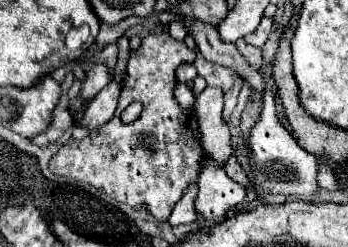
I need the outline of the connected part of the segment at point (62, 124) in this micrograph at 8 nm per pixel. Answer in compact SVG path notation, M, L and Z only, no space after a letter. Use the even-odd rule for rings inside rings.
M63 95L63 103L57 105L53 125L51 125L45 133L37 135L33 141L35 141L39 147L47 147L47 145L51 145L53 141L57 141L59 137L63 137L63 133L65 133L71 125L73 125L73 117L71 117L69 111L67 111L67 97Z

